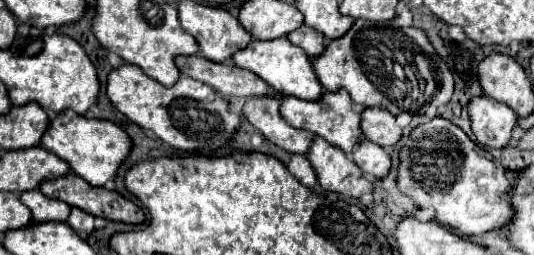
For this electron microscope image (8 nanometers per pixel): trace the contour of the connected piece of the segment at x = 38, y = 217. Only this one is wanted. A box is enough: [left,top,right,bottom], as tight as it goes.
[20,189,70,223]

